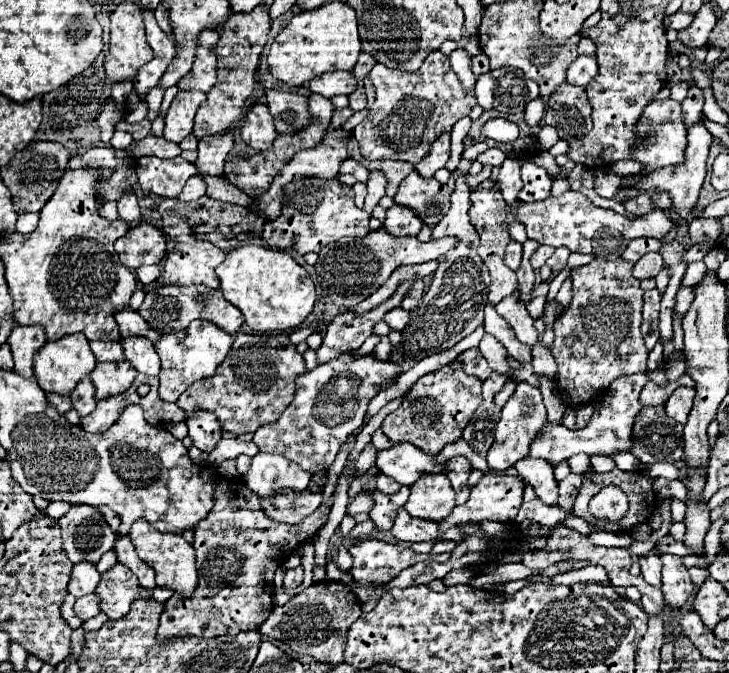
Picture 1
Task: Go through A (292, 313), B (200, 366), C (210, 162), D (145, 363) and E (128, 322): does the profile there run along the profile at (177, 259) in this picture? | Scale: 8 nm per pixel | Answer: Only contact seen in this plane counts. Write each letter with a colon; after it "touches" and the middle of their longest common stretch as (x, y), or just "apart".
A: touches (216, 273)
B: apart
C: apart
D: apart
E: apart

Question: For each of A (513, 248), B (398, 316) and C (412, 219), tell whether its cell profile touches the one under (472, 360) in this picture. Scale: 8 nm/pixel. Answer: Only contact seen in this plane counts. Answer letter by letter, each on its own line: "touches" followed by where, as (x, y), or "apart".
A: apart
B: apart
C: apart

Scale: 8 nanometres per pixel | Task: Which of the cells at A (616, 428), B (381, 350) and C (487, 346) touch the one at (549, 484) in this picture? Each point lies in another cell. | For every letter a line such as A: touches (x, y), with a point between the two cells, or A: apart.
A: touches (541, 459)
B: apart
C: apart

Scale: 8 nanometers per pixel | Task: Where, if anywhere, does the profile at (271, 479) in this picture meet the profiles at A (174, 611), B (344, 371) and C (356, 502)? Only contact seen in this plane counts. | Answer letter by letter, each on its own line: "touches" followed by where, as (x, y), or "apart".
A: touches (250, 488)
B: touches (287, 459)
C: apart

